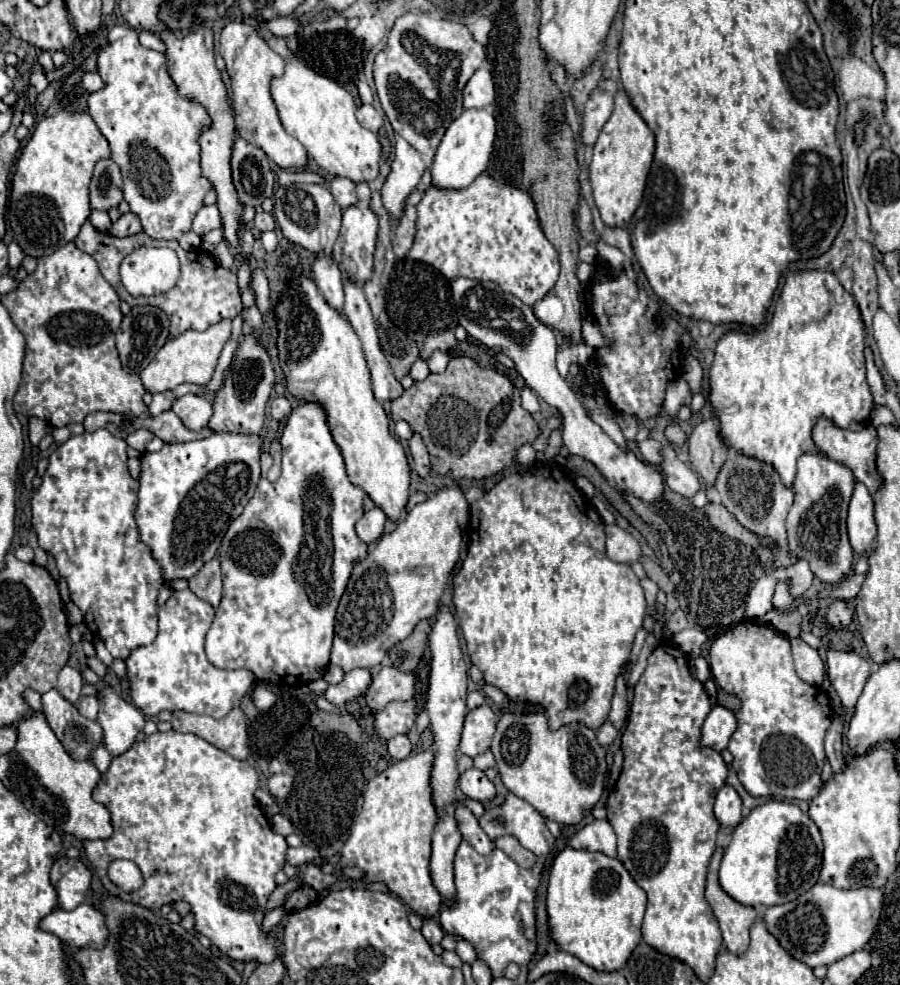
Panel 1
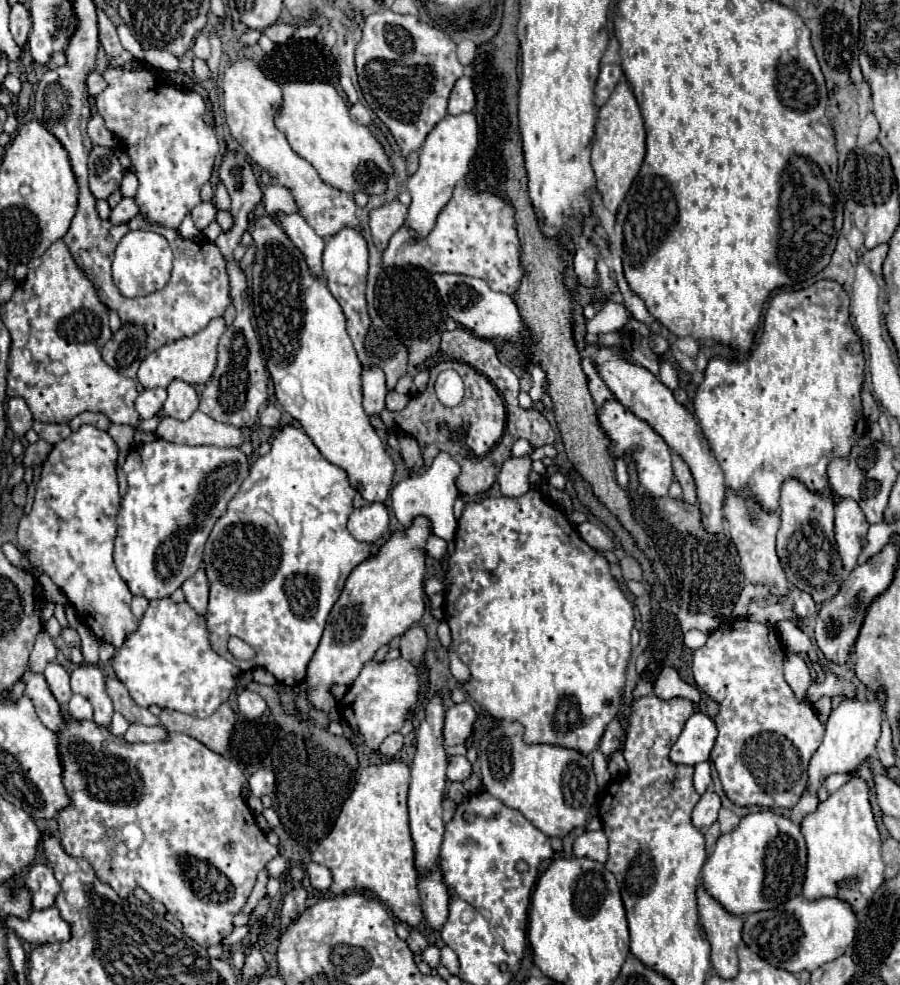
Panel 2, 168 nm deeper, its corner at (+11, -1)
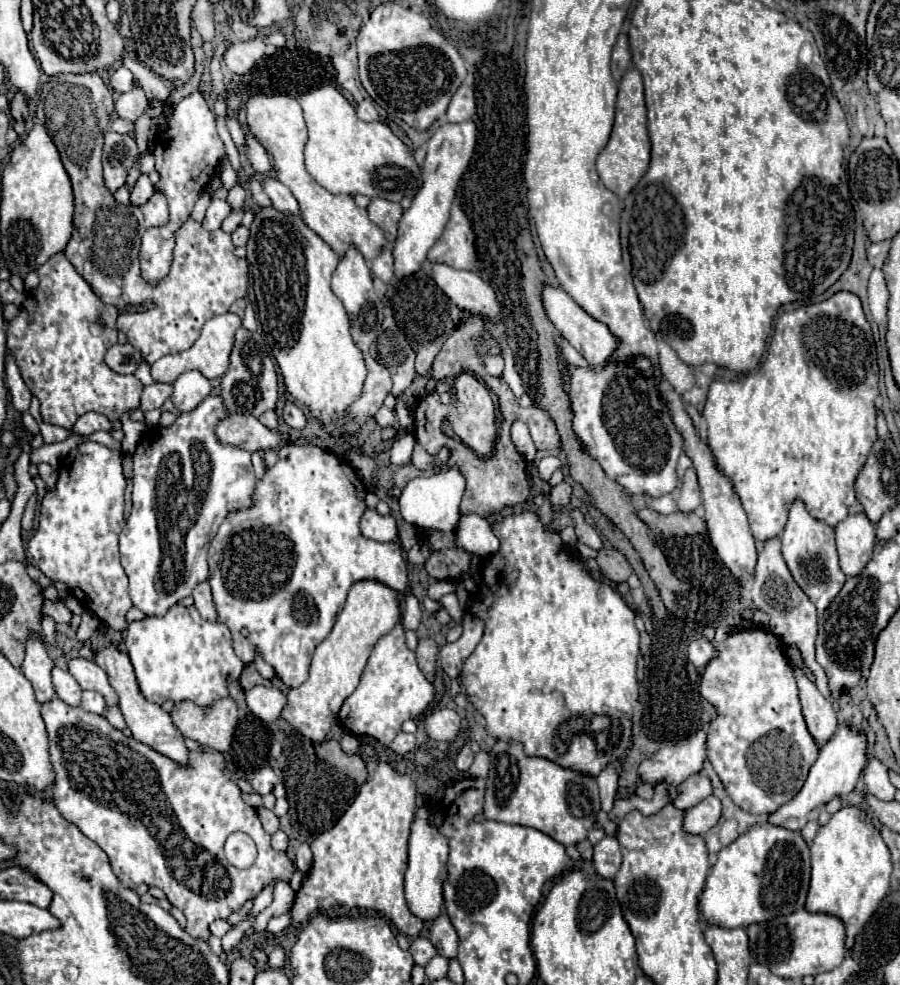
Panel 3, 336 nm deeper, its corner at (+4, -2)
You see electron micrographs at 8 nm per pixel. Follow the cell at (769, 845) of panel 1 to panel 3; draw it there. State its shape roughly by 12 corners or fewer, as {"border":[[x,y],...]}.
{"border":[[765,822],[719,852],[705,922],[745,928],[805,906],[801,834]]}

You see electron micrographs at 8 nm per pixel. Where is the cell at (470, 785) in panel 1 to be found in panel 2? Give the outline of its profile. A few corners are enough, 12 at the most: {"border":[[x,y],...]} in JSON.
{"border":[[464,755],[448,761],[450,781],[464,781],[472,775],[472,765]]}

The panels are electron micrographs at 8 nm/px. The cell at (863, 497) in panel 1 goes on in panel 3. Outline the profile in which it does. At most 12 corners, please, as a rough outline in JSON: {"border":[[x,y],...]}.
{"border":[[865,512],[835,526],[841,570],[857,576],[871,560],[875,526]]}

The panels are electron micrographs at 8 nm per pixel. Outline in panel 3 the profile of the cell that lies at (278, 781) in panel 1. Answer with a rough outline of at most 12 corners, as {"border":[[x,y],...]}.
{"border":[[271,766],[255,772],[251,784],[263,796],[281,777]]}

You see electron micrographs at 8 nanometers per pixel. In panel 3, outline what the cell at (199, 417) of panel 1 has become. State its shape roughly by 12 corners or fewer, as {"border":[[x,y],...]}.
{"border":[[185,372],[173,384],[171,402],[191,412],[211,394],[201,372]]}

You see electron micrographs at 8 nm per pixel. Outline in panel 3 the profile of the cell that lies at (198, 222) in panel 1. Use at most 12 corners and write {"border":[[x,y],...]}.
{"border":[[211,200],[203,228],[219,230],[231,208],[225,200]]}

